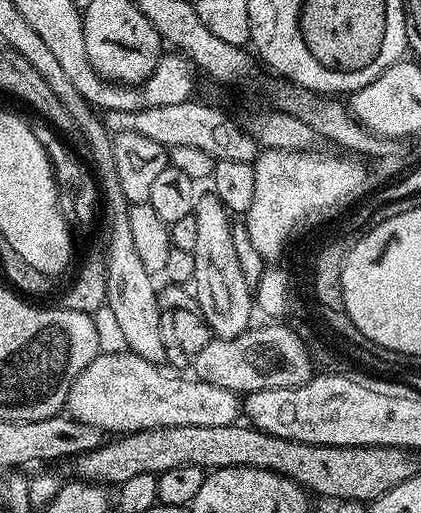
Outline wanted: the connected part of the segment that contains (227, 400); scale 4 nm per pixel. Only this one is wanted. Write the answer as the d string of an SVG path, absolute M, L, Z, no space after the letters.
M128 351L100 352L69 387L66 412L74 421L89 423L104 435L161 427L225 427L240 420L240 394L190 376L170 377L165 369Z

